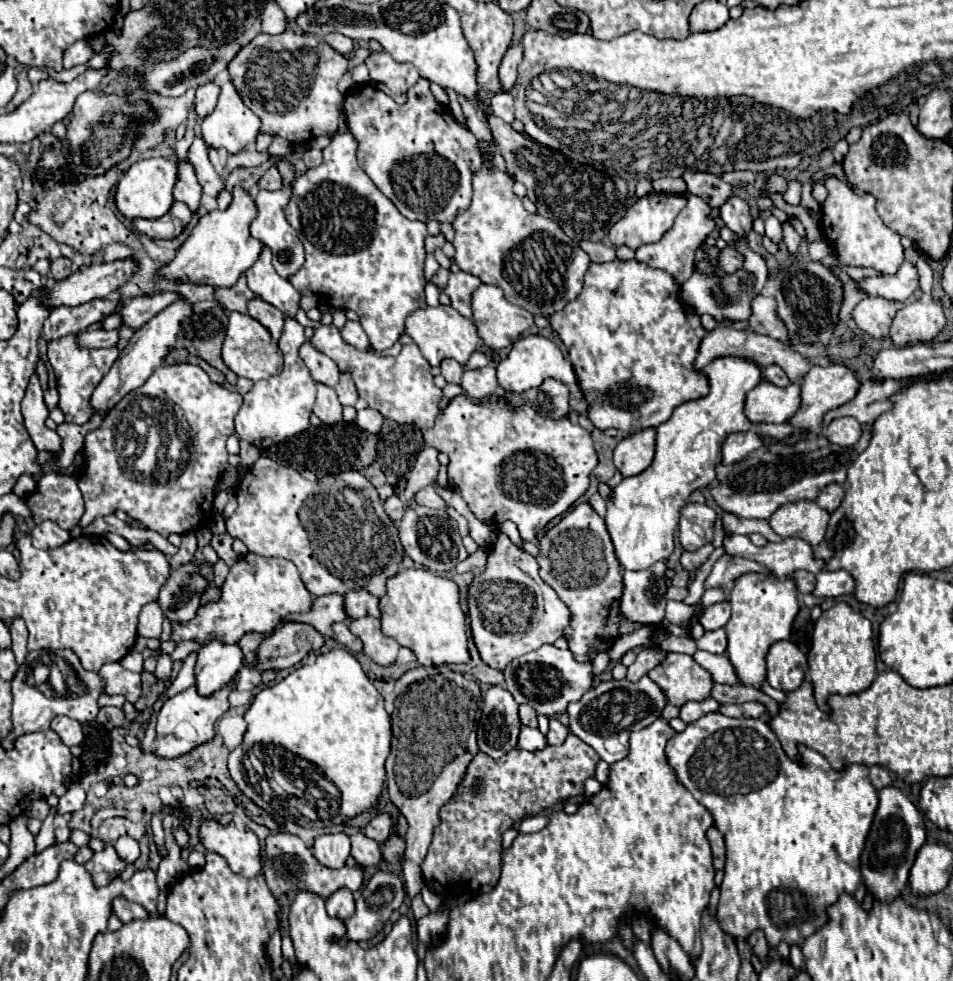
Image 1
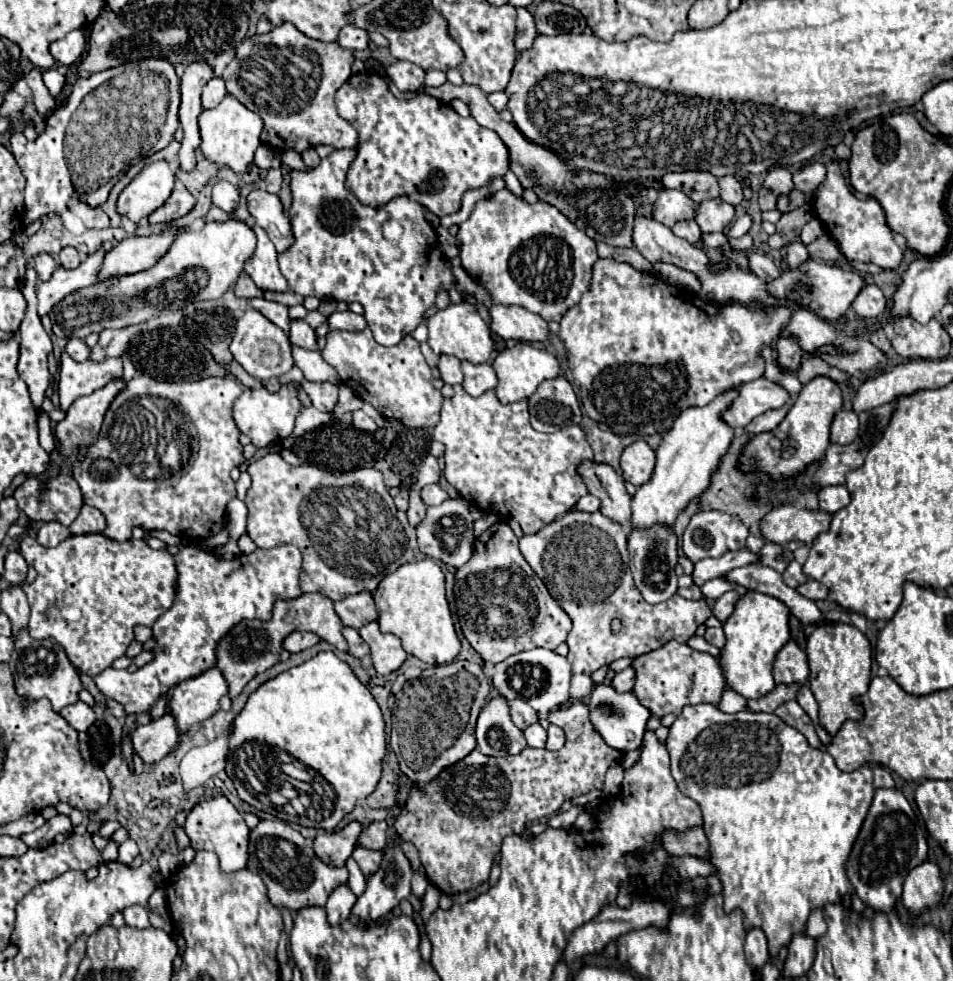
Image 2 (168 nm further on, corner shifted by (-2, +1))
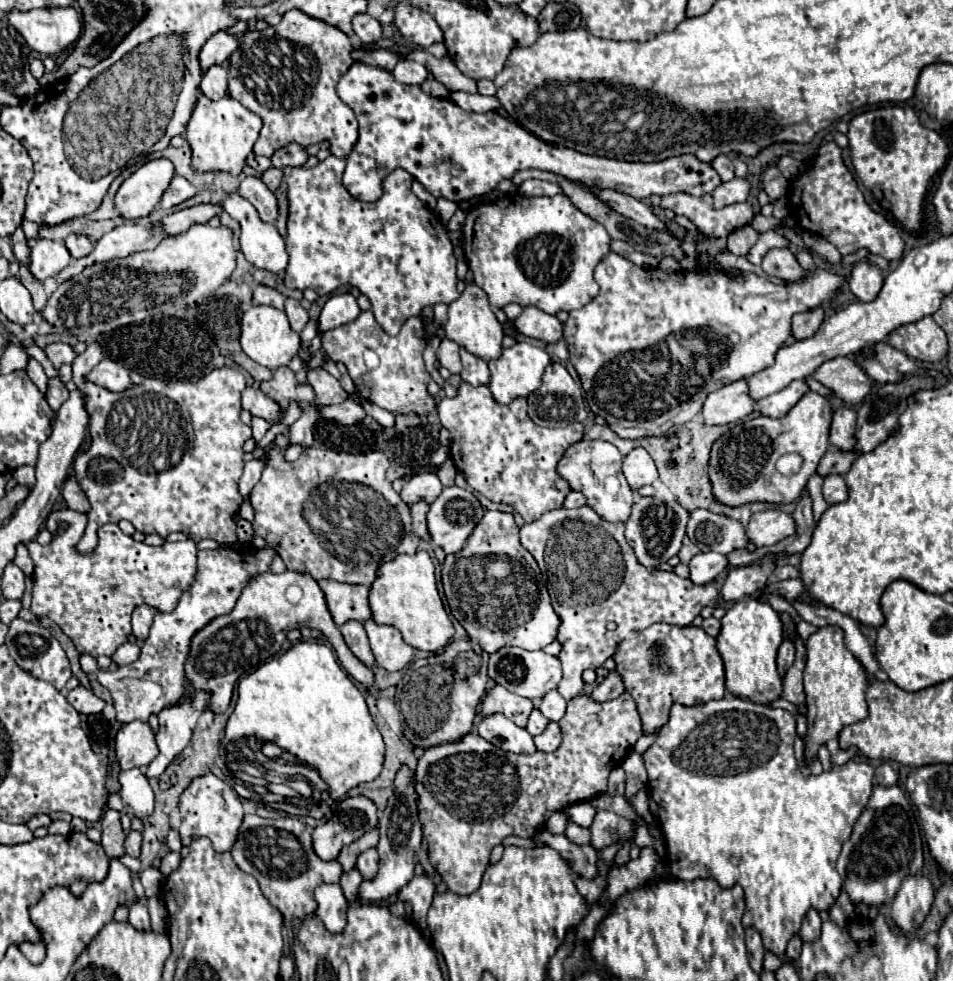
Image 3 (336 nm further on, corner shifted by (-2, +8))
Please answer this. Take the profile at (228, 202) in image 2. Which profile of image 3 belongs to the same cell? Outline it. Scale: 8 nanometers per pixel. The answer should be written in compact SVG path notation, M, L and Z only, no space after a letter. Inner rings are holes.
M227 192L225 200L221 202L221 208L235 220L239 220L241 224L241 252L245 256L245 260L249 264L253 264L255 268L261 268L261 270L267 270L267 272L273 272L273 274L279 274L287 268L287 262L289 262L289 256L287 256L287 248L285 248L285 240L281 238L281 234L277 232L277 228L273 224L267 224L263 220L259 220L259 214L257 210L237 192Z

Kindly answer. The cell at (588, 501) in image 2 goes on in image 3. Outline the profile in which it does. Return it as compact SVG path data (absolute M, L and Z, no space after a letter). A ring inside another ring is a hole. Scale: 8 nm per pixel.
M573 490L573 492L567 494L563 506L565 506L565 508L581 508L581 506L585 506L585 504L587 504L587 498L585 498L581 492Z

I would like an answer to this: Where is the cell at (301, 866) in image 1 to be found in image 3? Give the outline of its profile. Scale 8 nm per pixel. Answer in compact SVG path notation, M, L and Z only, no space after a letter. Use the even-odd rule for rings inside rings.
M257 814L245 816L235 848L231 850L235 864L257 878L263 896L279 908L285 918L305 918L317 910L313 890L323 882L339 882L343 868L335 862L321 860L311 844L311 834L305 824L295 816L283 816L275 820L259 818Z

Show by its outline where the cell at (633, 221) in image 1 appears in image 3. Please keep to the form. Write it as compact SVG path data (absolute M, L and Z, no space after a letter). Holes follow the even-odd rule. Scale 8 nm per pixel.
M685 192L669 194L661 198L661 208L669 208L679 216L687 216L701 230L701 234L715 238L727 238L733 230L745 226L753 218L753 210L747 202L713 210L713 200L709 194L701 198Z

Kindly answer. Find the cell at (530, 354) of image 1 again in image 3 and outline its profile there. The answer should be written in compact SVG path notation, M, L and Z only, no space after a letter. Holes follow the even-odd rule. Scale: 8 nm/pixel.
M517 342L511 348L505 348L503 354L497 360L489 362L489 370L491 370L489 388L493 392L493 398L499 404L509 404L515 398L529 396L535 388L539 388L543 370L547 368L549 362L551 362L551 358L549 358L549 354L545 350L541 350L537 346L531 346L527 342Z

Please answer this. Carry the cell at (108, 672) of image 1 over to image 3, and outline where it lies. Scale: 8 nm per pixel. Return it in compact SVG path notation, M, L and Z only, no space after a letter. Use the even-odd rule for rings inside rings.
M221 546L217 550L199 550L195 582L181 594L179 604L173 612L155 614L149 638L145 640L137 662L111 672L97 666L95 658L87 654L81 656L83 672L95 676L97 682L111 692L113 706L117 710L117 720L121 724L129 724L133 720L145 722L151 714L159 714L163 704L171 704L171 700L179 700L179 696L183 696L189 686L189 680L185 676L185 660L189 654L191 638L199 630L203 630L213 618L231 612L245 584L249 584L253 576L269 572L269 566L277 554L277 546L265 546L259 550L237 550L233 546Z

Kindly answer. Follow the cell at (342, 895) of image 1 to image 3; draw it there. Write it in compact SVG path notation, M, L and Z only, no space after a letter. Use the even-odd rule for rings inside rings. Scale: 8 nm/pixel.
M321 884L315 888L315 900L317 900L317 916L323 920L325 928L335 934L345 928L347 922L347 898L339 884Z

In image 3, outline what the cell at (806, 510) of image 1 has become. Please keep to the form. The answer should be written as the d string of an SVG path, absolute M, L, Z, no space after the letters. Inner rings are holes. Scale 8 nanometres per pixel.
M781 510L755 512L747 526L747 536L755 542L755 546L773 546L779 540L793 536L795 532L797 524L793 516Z

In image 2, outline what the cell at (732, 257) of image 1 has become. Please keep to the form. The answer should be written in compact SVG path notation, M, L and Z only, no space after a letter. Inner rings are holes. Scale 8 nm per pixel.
M751 253L749 255L749 263L751 263L751 271L763 279L763 281L773 281L781 275L781 269L773 263L773 259L765 257L765 255L759 255L759 253Z

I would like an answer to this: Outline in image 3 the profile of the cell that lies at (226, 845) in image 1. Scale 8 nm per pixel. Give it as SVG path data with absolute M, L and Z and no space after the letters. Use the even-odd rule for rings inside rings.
M205 774L199 778L193 778L193 782L189 784L189 788L181 794L181 840L183 846L189 846L193 836L207 836L213 842L215 852L223 854L229 852L237 840L241 822L243 822L243 806L239 796L235 796L235 790L225 784L223 780L219 780L213 774Z

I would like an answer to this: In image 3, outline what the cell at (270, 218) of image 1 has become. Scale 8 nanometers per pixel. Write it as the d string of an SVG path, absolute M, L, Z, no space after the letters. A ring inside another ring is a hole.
M247 176L241 186L237 188L237 192L249 200L255 210L259 212L259 218L267 224L275 224L277 216L279 216L279 206L277 206L277 198L275 194L261 182L261 178L257 176Z

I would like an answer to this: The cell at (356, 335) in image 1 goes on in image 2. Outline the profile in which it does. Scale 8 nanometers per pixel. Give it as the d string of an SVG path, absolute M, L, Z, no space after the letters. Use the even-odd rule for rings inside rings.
M335 311L327 317L327 323L329 323L329 331L337 331L337 329L343 329L343 331L363 331L365 329L365 317L363 315L357 315L353 311Z

